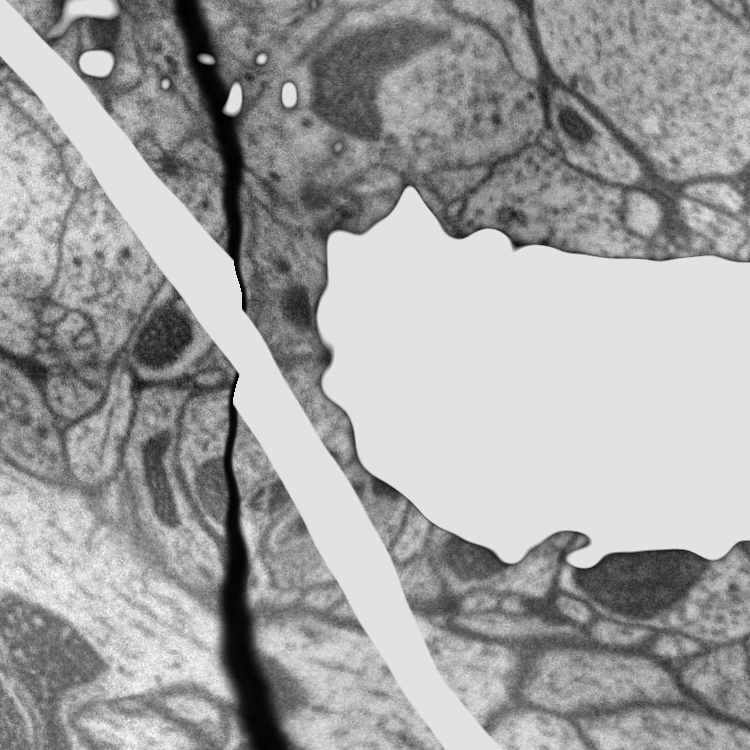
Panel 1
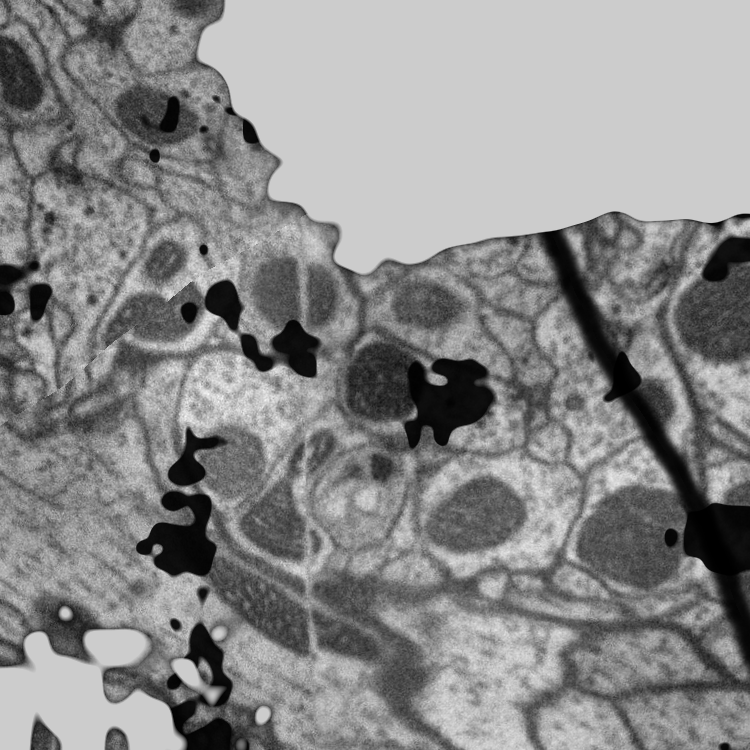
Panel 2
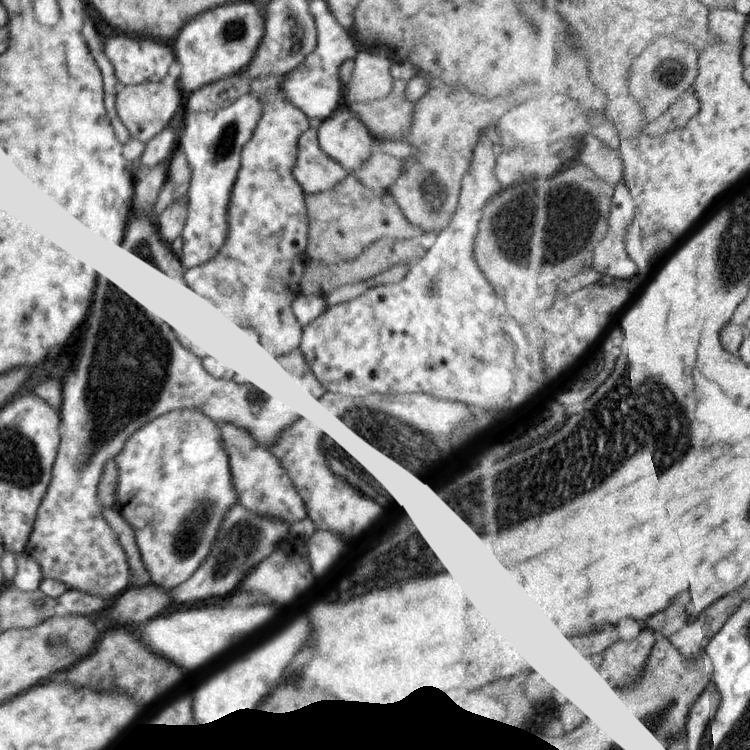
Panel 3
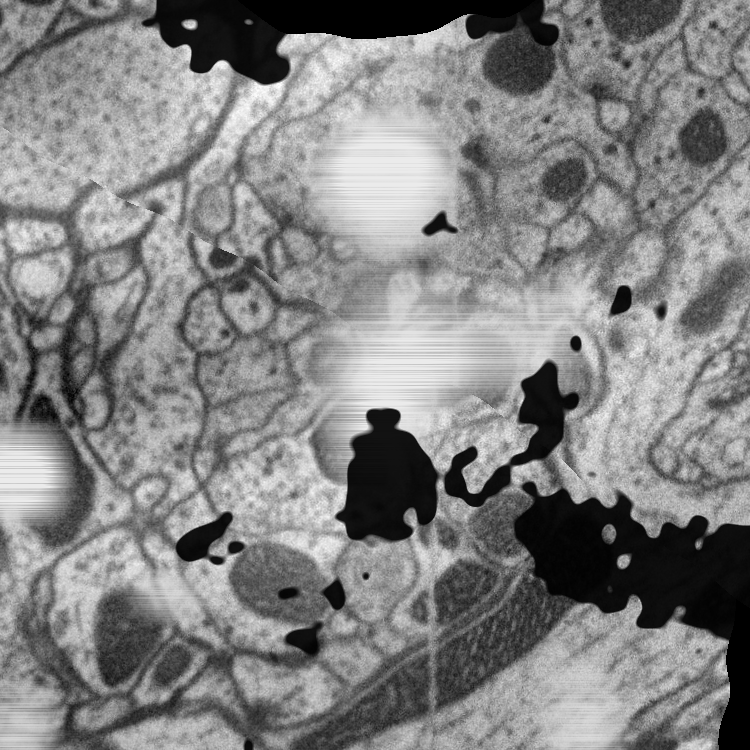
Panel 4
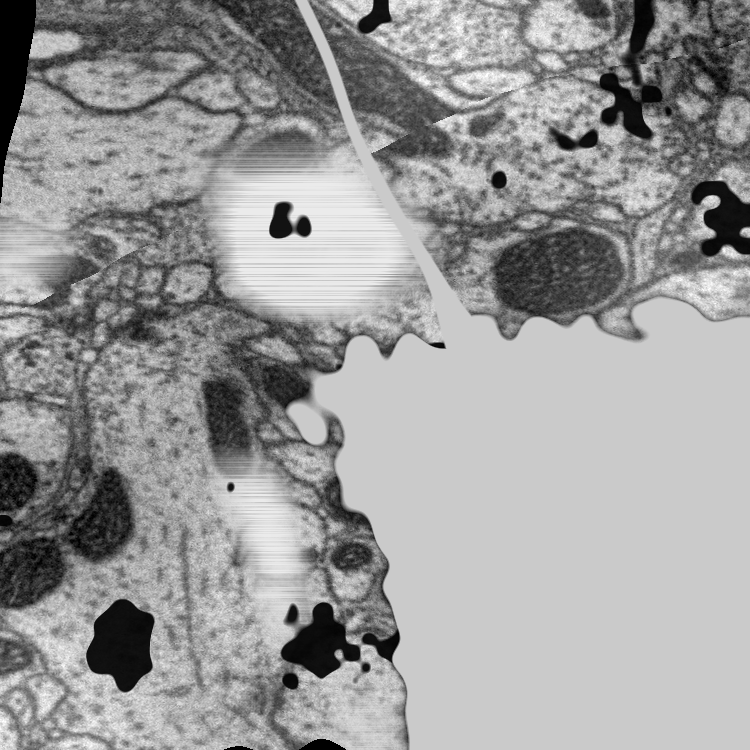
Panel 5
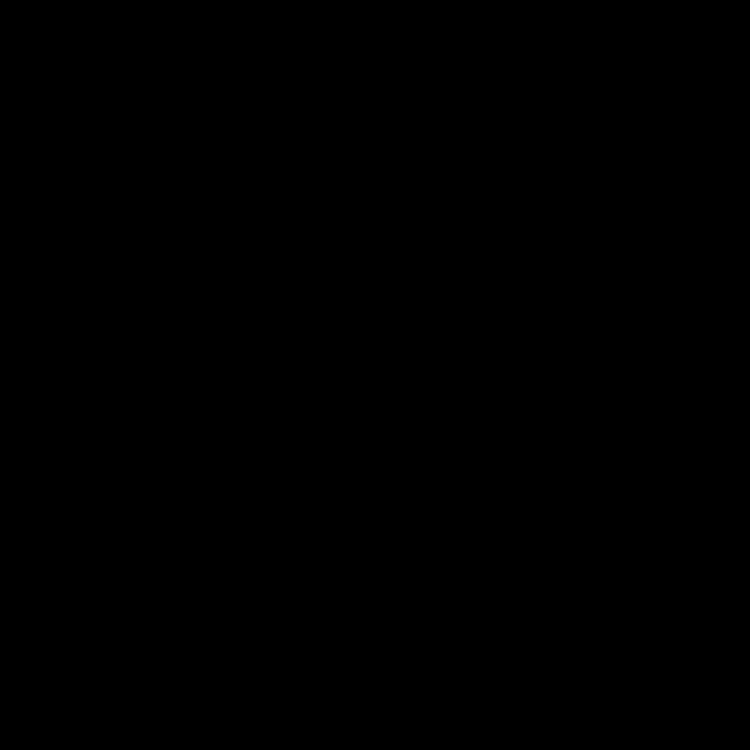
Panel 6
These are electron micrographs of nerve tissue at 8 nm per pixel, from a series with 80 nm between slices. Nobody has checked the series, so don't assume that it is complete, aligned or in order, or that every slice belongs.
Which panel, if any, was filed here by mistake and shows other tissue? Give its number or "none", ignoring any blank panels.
5

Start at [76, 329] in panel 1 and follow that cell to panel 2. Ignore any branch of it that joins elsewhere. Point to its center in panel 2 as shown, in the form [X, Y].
[31, 330]

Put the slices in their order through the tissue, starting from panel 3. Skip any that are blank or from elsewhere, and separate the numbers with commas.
3, 4, 2, 1

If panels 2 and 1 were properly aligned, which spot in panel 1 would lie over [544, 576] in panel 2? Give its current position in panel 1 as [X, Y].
[534, 607]

